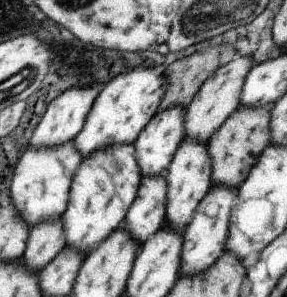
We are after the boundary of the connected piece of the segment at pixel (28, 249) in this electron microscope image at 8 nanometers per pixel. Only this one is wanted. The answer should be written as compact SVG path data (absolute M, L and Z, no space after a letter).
M61 216L51 221L42 221L30 228L22 253L22 264L38 274L56 253L65 246Z

